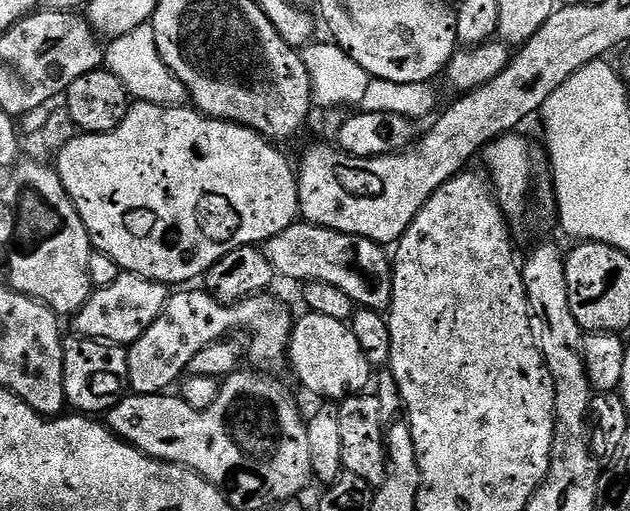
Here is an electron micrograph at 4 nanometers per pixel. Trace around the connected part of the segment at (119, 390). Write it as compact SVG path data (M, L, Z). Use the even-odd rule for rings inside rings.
M73 336L65 342L65 400L85 416L101 416L129 390L129 351L108 340Z

